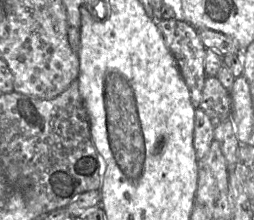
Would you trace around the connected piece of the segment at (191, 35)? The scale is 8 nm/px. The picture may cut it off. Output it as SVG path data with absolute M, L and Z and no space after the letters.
M175 18L155 20L155 23L178 64L193 107L199 107L207 77L204 70L207 48L203 45L198 30L187 21Z

